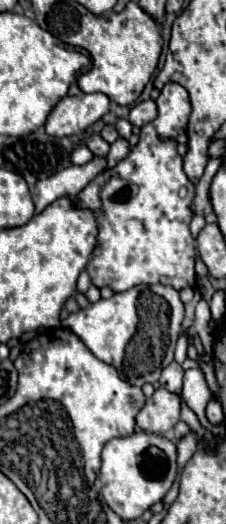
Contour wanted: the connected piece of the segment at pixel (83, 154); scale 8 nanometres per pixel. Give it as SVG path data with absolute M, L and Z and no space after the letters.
M87 146L77 147L71 154L71 162L74 165L84 165L94 157L93 153Z

